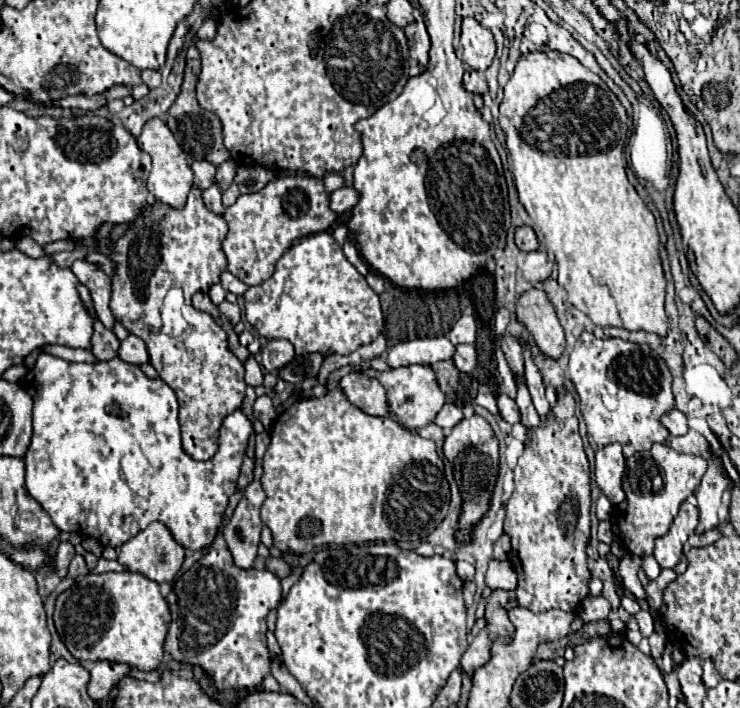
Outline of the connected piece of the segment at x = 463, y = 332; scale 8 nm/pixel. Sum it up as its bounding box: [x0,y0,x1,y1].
[448,314,477,346]

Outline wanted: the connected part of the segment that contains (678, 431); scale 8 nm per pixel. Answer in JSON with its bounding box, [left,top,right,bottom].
[660,408,688,436]

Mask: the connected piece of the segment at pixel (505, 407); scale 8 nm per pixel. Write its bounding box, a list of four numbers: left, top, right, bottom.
[496,394,520,424]

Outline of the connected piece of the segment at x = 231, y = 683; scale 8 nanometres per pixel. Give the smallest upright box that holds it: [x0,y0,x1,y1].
[164,550,282,690]

